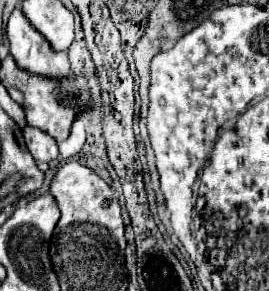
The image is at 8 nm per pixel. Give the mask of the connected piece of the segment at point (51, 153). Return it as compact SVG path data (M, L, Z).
M26 125L22 129L22 133L30 135L28 149L30 149L30 153L36 161L54 161L54 159L58 159L60 153L56 149L56 141L52 141L52 137L48 137L44 131Z

